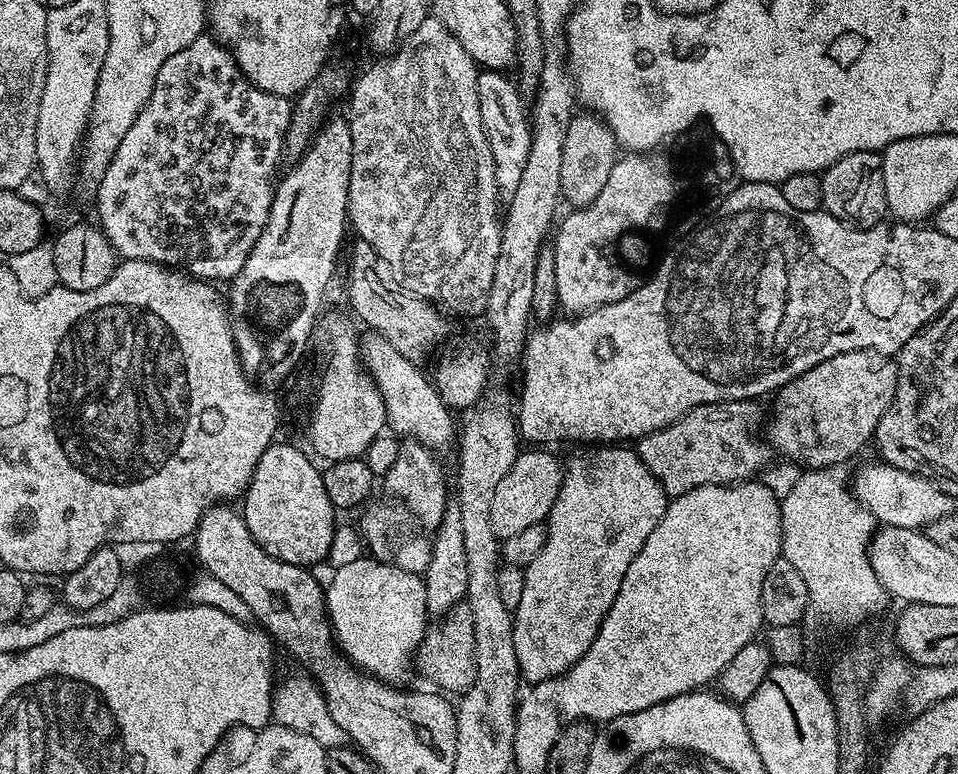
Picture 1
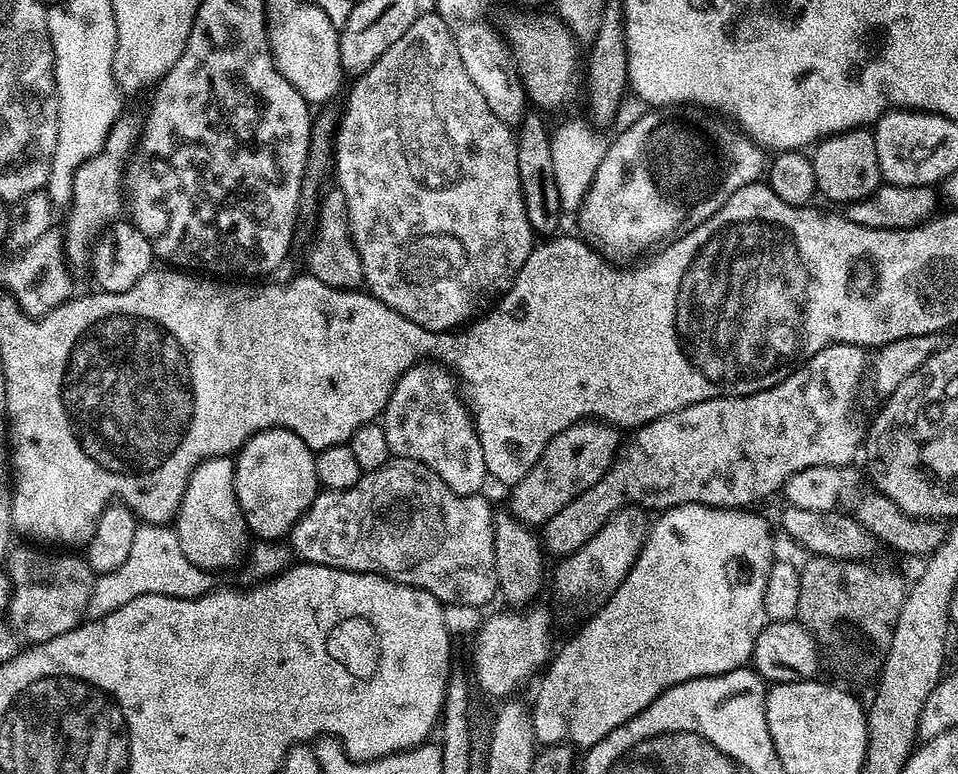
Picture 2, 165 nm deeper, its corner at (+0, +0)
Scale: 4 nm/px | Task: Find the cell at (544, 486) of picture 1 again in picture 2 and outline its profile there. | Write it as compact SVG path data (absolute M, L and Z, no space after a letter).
M595 418L582 420L562 430L562 434L554 437L546 446L546 450L542 450L530 474L526 474L522 482L511 485L510 512L521 523L529 526L542 526L550 518L554 518L554 514L558 514L558 510L562 510L566 502L590 490L598 482L598 478L606 474L606 470L621 451L622 439L620 440L619 435L621 436L621 433L613 425Z

